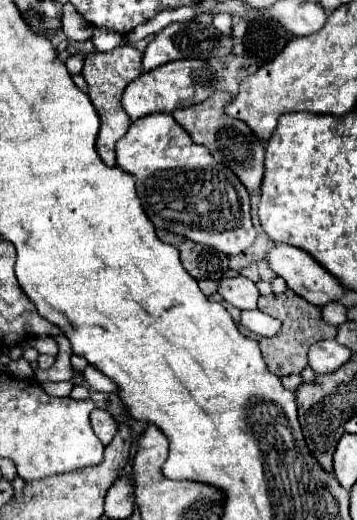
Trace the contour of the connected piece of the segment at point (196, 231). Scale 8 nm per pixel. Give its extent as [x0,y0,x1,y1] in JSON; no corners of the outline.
[117,114,257,256]

